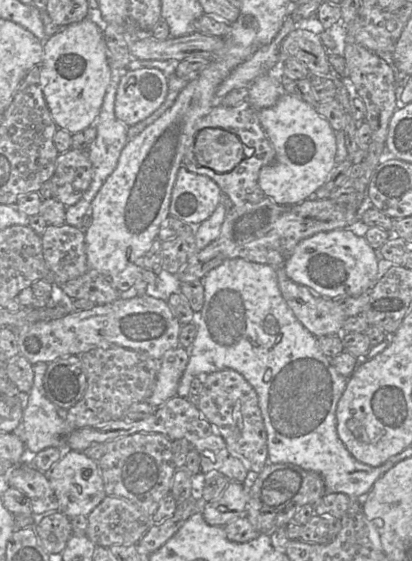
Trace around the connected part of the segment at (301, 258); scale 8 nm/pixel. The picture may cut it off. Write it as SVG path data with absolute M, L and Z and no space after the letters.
M349 229L319 232L302 240L285 262L284 270L293 282L308 287L326 299L357 297L372 290L378 281L379 254Z

